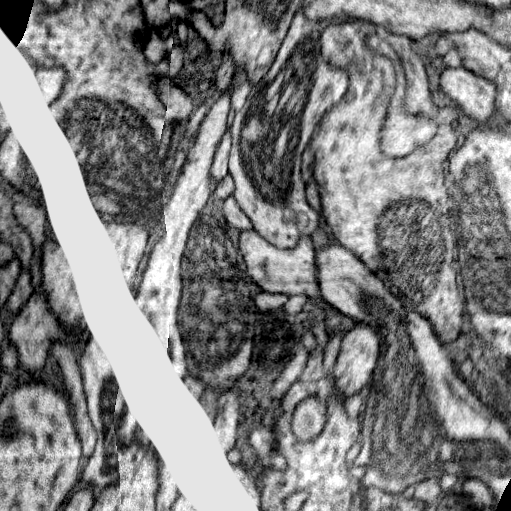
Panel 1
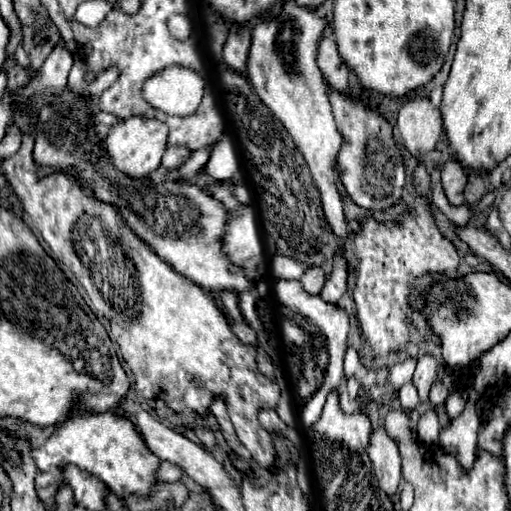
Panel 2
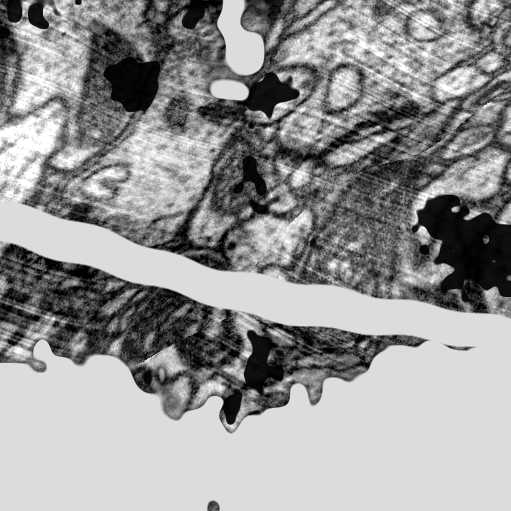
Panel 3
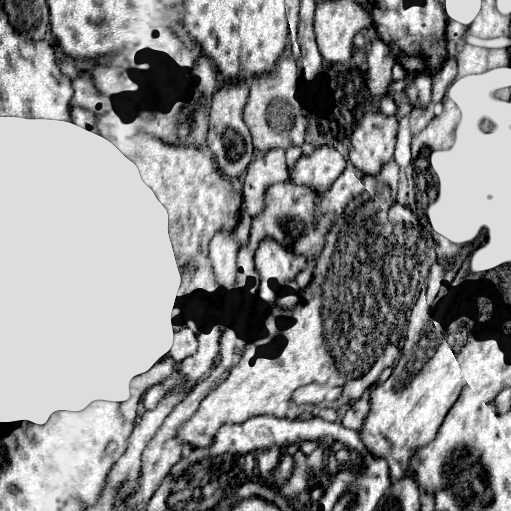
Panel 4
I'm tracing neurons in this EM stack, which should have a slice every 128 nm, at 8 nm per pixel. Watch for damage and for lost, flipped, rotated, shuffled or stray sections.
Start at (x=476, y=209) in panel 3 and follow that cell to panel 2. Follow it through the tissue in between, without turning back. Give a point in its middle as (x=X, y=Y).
(x=331, y=61)

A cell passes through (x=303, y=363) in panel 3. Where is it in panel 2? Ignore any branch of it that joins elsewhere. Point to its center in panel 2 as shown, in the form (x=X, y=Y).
(x=335, y=288)

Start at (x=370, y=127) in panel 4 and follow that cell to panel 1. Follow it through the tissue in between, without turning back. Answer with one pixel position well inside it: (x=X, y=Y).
(x=357, y=359)

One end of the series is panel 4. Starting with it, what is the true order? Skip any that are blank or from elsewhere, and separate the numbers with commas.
4, 1, 2, 3

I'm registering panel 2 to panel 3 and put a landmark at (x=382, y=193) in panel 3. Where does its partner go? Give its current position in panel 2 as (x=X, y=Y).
(x=258, y=123)

